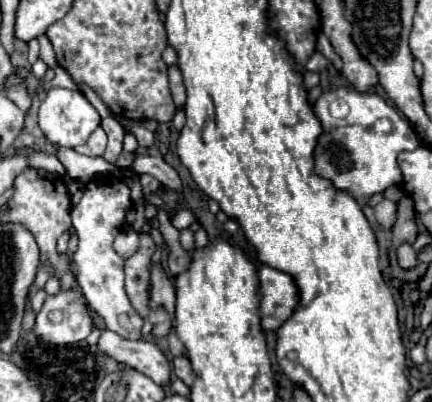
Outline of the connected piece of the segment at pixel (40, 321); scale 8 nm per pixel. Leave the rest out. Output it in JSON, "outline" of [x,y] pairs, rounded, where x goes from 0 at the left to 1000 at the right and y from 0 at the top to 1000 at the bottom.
{"outline":[[[167,714],[167,719],[139,719],[139,729],[130,734],[111,734],[93,779],[83,784],[79,818],[97,848],[111,848],[120,858],[162,858],[176,848],[194,848],[218,818],[218,794],[194,729],[181,714]]]}

